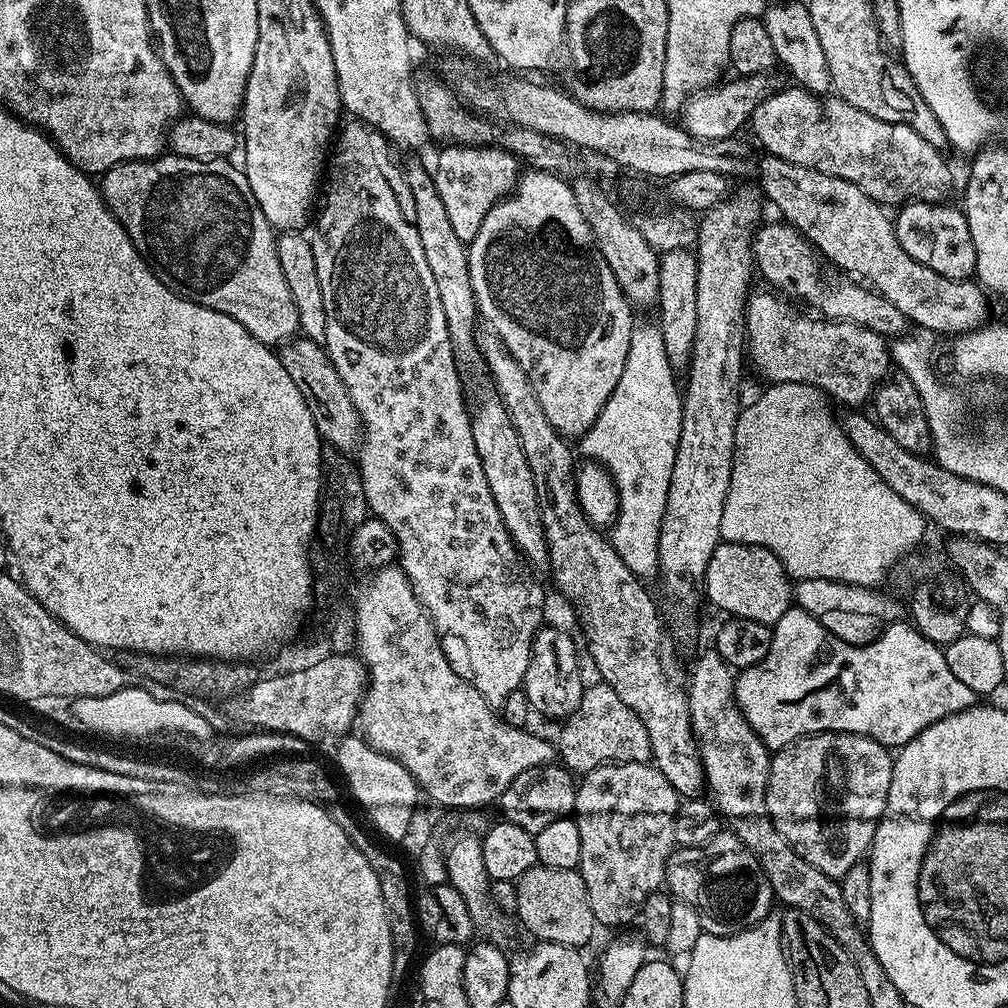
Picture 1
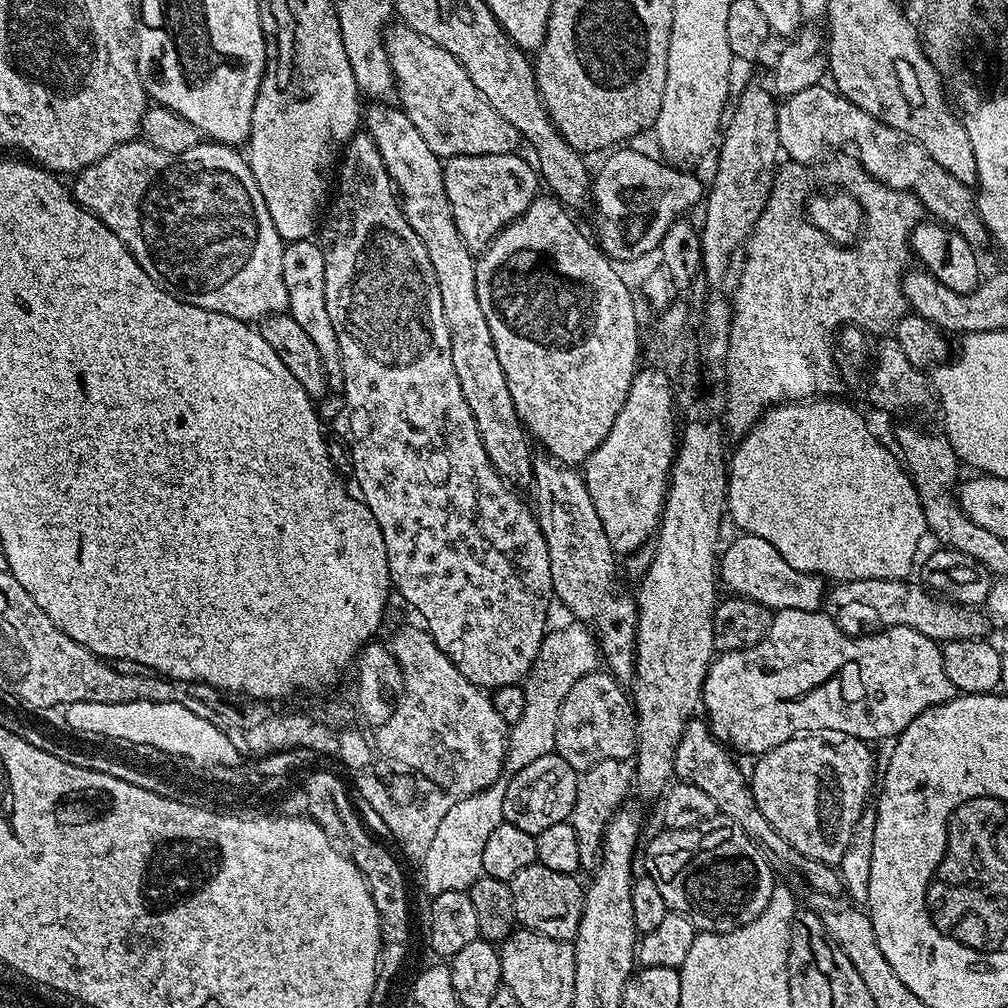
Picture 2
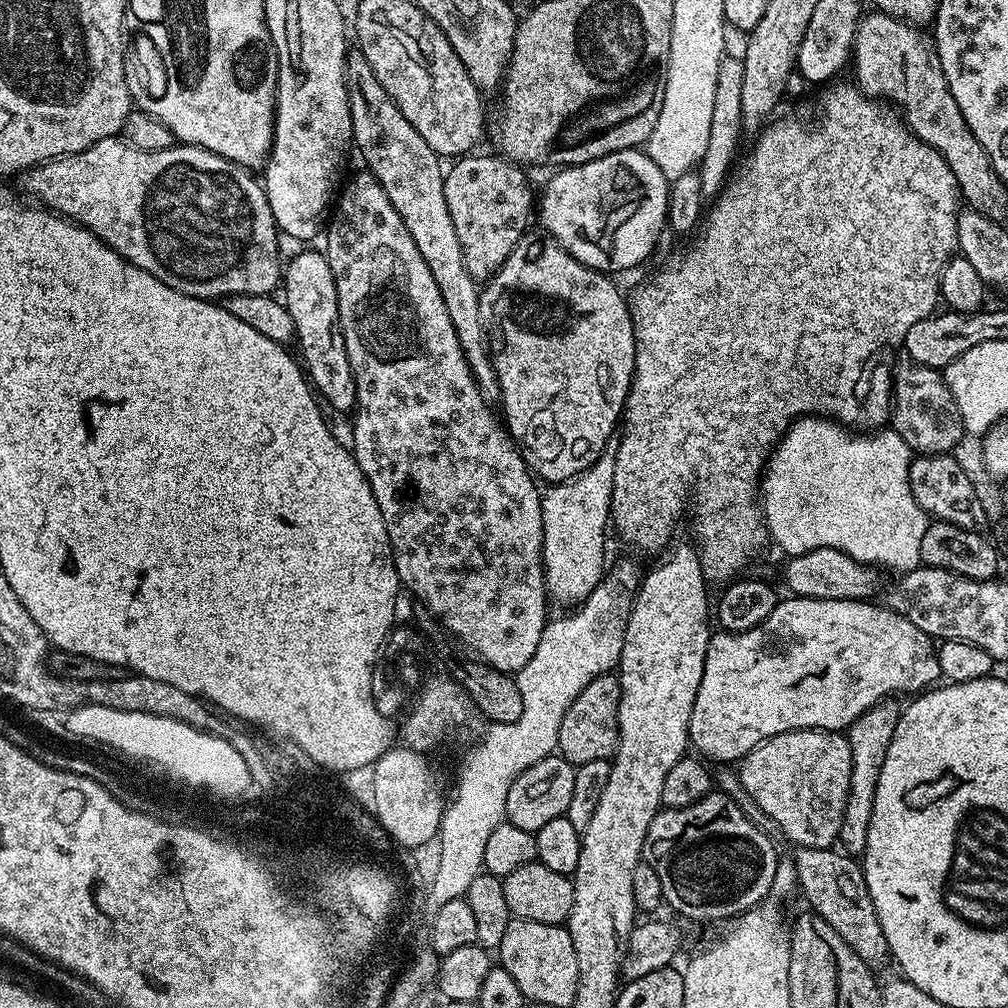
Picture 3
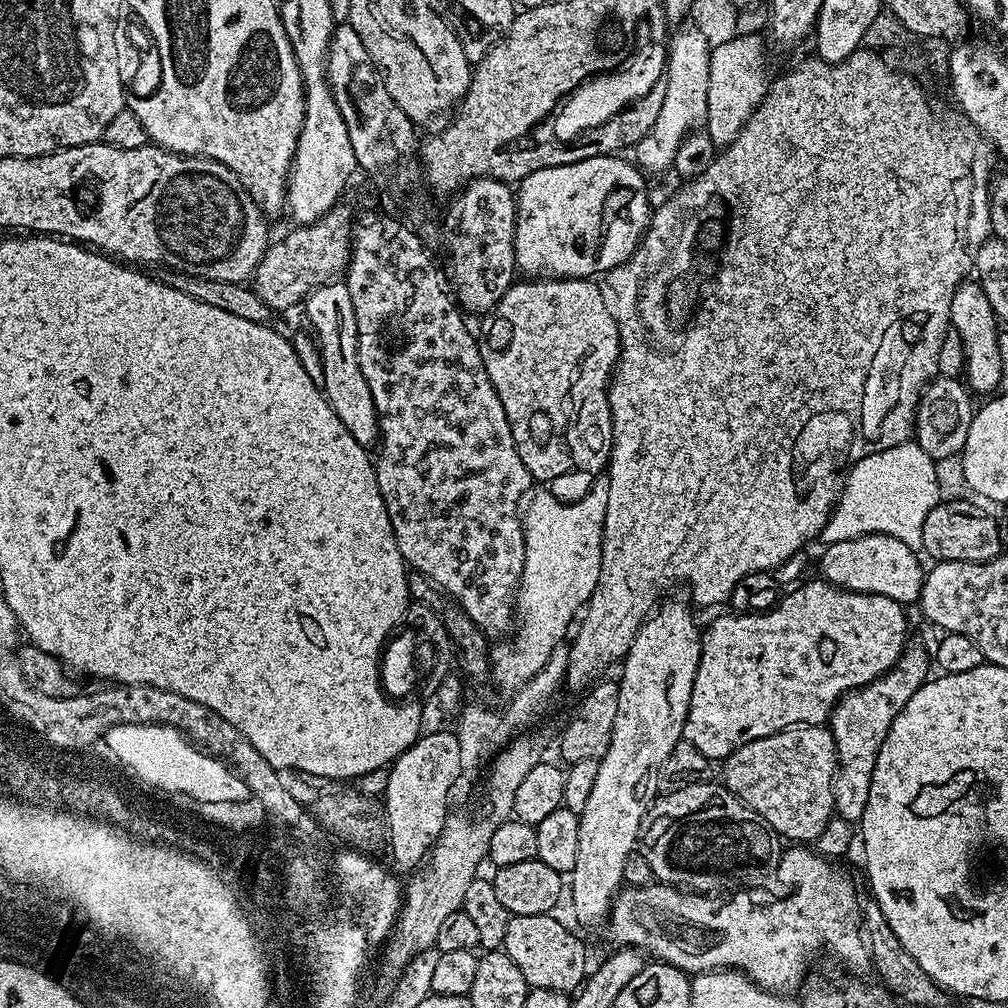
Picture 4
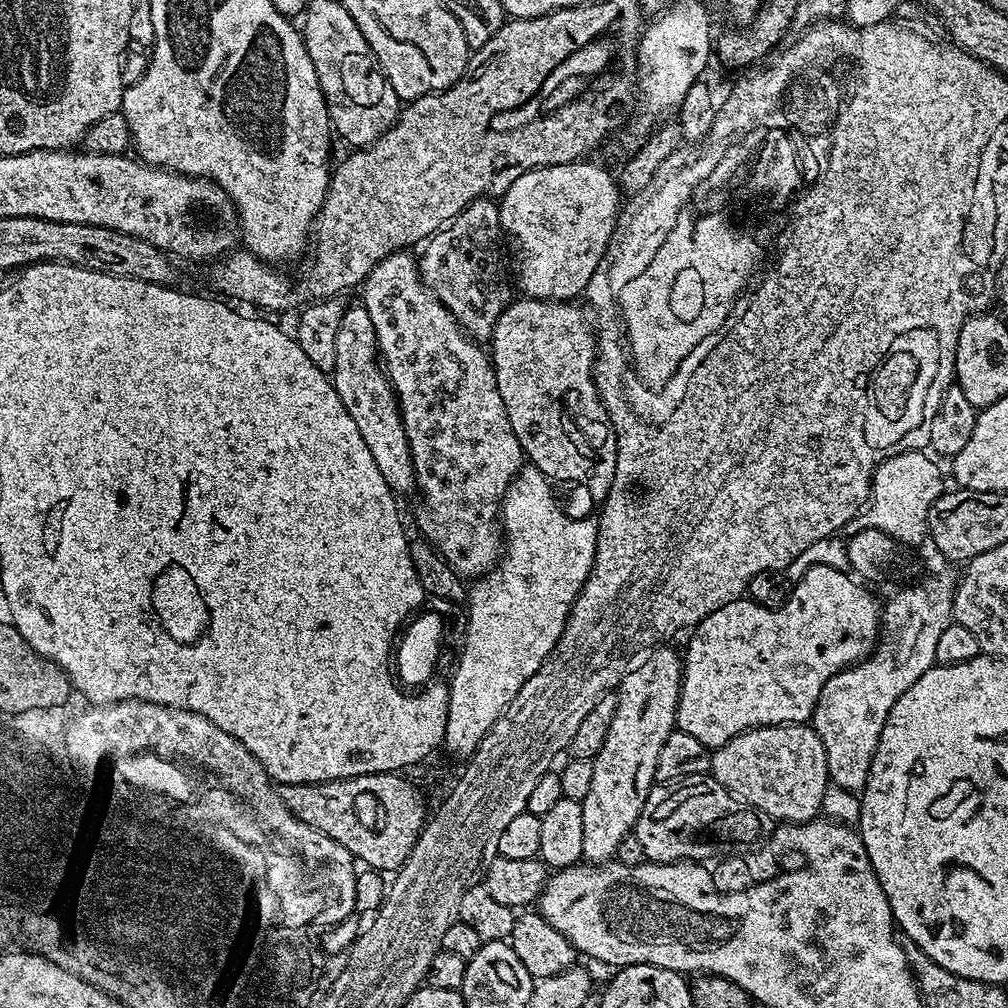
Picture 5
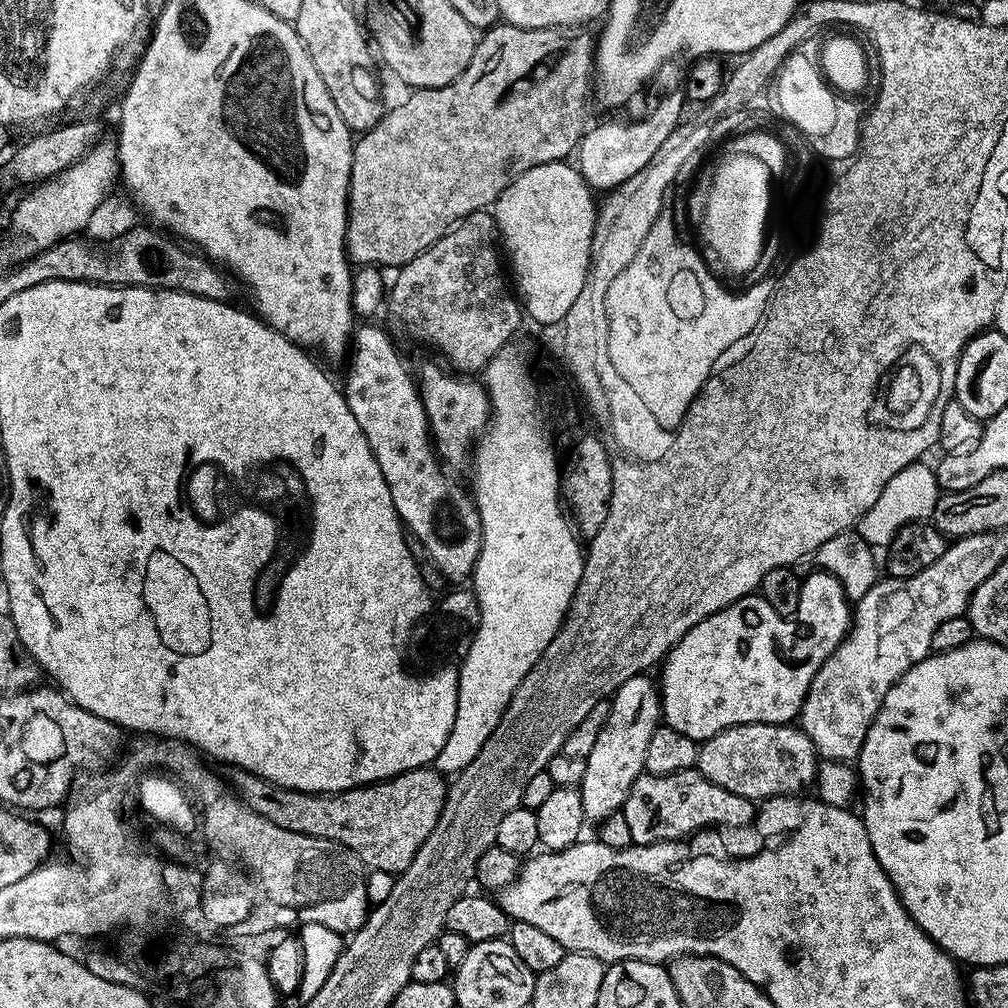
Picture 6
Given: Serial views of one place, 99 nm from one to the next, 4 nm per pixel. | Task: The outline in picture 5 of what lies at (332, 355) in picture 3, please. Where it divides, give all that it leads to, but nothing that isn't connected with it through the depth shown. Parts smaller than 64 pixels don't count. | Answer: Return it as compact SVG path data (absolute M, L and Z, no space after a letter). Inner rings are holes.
M363 303L345 307L342 324L338 327L337 362L330 373L330 379L338 398L342 398L342 406L346 406L350 418L358 426L358 434L366 441L374 463L382 478L391 486L393 492L413 491L416 475L412 469L412 455L406 438L404 423L400 417L400 404L396 400L396 392L388 380L388 374L382 367L382 361L376 347L376 331L374 322L370 322L370 314L366 314Z

